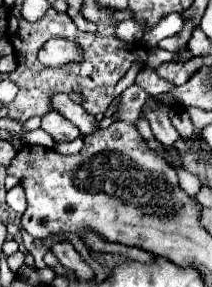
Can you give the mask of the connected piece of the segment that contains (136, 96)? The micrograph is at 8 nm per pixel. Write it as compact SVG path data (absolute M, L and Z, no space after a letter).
M130 85L122 95L120 95L120 105L114 111L114 119L116 121L126 121L136 125L140 115L142 115L142 105L146 101L148 93L144 89L140 89L138 85Z

